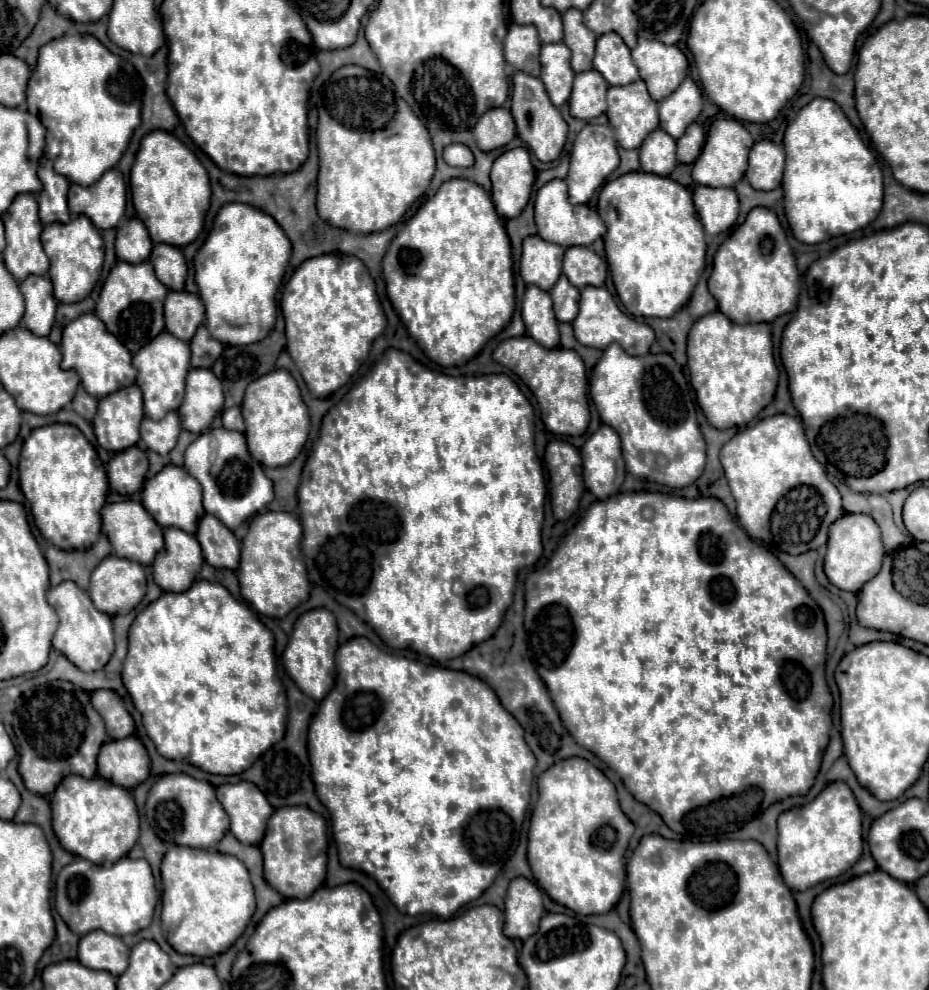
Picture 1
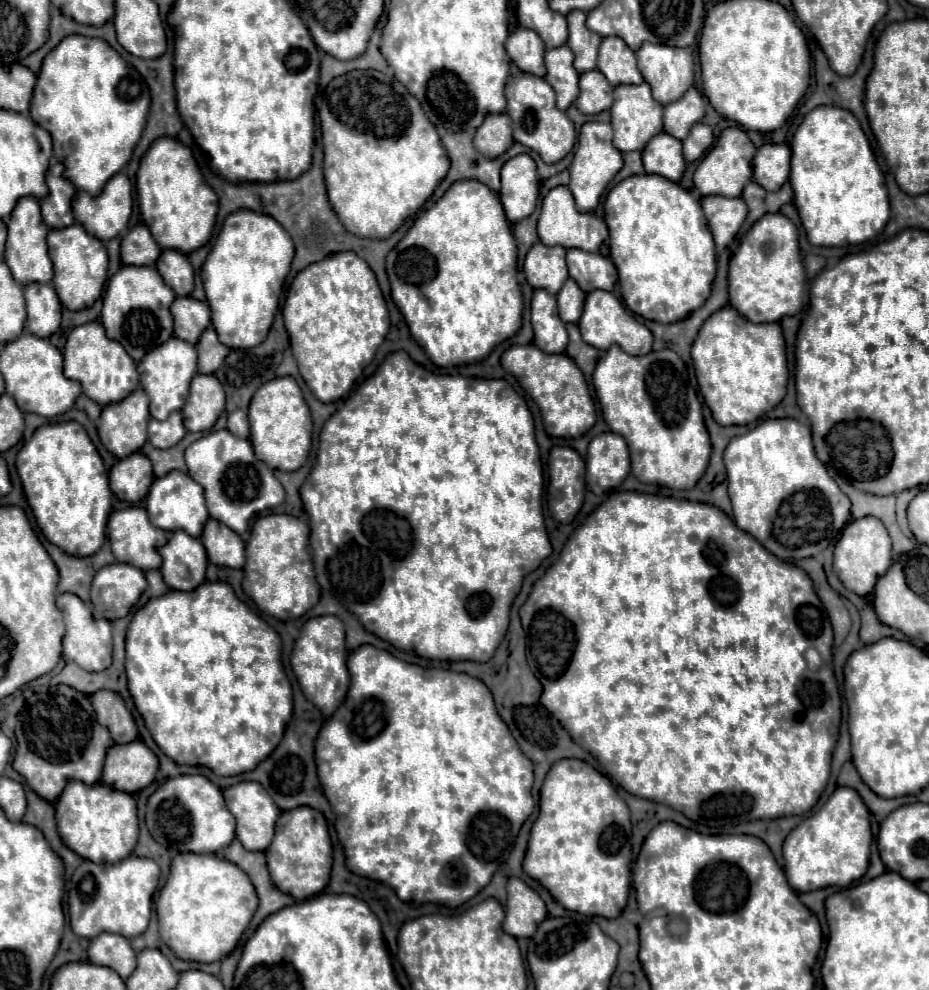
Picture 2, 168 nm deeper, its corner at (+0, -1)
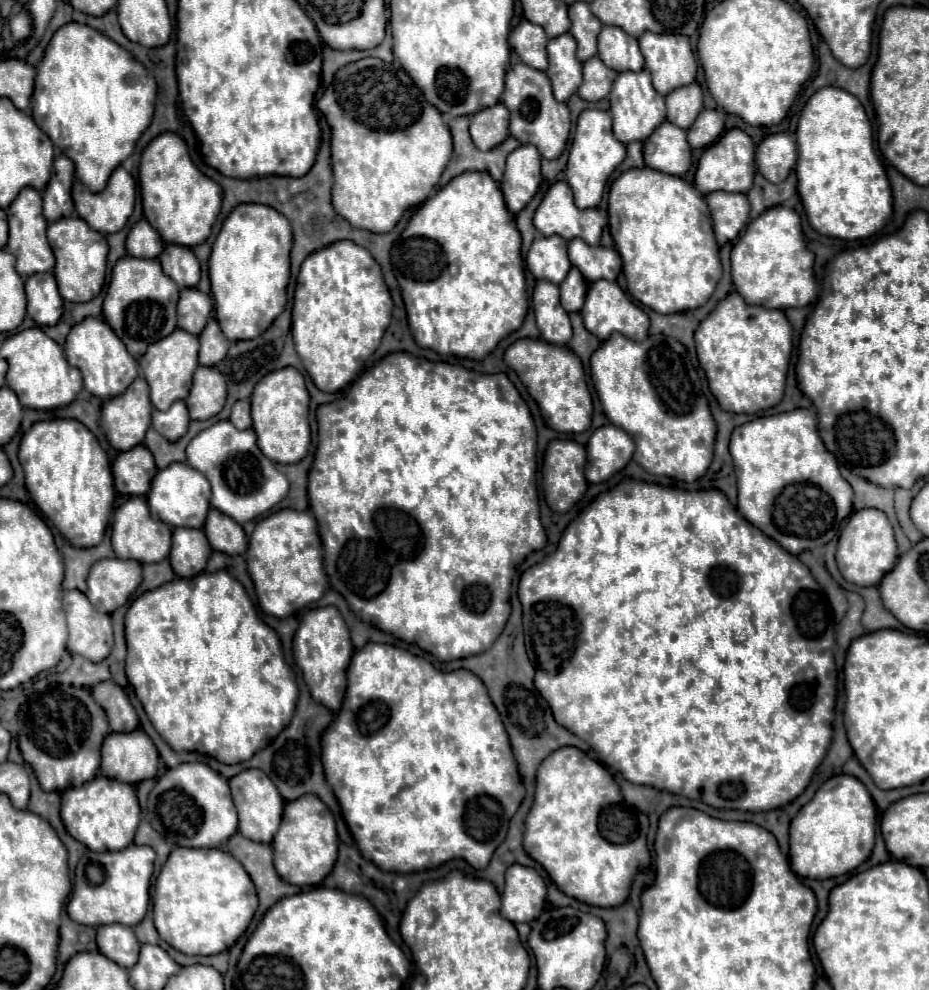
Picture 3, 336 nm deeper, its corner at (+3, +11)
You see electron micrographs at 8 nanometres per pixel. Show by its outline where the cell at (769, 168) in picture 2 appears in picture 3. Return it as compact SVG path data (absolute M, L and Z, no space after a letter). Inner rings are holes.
M787 133L765 137L755 153L757 171L771 183L781 183L797 161L795 139Z

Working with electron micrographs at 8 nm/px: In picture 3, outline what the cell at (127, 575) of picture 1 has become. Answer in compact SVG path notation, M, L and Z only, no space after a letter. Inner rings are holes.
M101 559L89 571L87 599L101 613L113 613L117 607L127 603L139 583L141 563L135 559Z

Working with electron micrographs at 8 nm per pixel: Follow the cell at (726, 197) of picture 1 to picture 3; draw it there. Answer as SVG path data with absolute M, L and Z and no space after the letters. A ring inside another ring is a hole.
M713 191L713 195L705 195L705 201L713 217L717 243L723 245L727 241L733 241L749 219L747 195L729 195L727 191Z

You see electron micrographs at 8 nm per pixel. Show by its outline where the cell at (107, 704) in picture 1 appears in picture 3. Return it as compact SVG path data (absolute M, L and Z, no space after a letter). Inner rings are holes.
M101 681L91 687L93 699L105 709L111 731L133 731L139 725L137 713L129 703L125 691L113 681Z

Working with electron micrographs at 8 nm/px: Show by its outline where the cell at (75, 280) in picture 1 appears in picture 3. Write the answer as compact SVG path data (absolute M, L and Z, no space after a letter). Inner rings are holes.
M67 217L47 227L47 239L55 253L55 279L61 297L71 303L91 301L105 283L107 271L107 239L99 231L93 231L83 219Z

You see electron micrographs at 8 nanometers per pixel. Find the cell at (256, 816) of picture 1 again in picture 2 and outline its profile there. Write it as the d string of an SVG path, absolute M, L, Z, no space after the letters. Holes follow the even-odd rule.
M242 781L238 785L228 787L224 791L224 799L228 803L228 809L236 817L236 837L240 839L240 843L244 843L244 849L266 851L274 837L276 819L280 817L280 809L276 807L276 803L268 795L268 791L264 791L264 787L256 781Z

